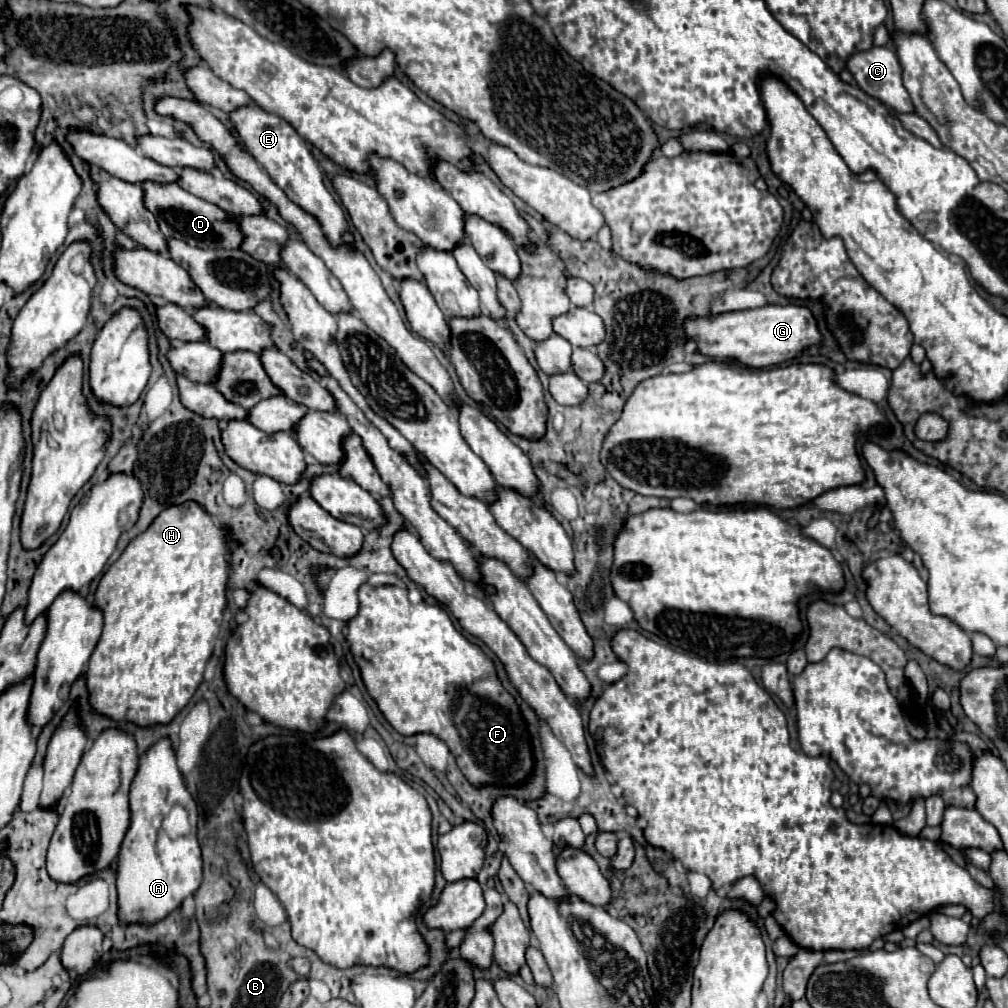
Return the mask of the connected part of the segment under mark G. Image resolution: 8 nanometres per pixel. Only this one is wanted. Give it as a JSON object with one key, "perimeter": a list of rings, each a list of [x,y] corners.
{"perimeter":[[[769,304],[755,310],[723,312],[715,318],[689,318],[689,322],[685,322],[685,334],[689,334],[689,340],[699,338],[697,352],[719,360],[735,358],[751,368],[765,368],[787,362],[795,358],[801,350],[821,342],[821,332],[811,310],[807,306],[795,304]]]}

